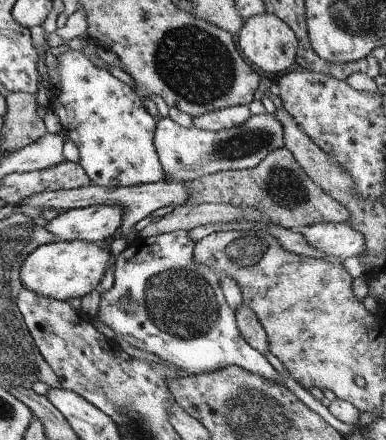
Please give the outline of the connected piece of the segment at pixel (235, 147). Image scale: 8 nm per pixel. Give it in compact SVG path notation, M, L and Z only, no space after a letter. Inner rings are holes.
M271 114L253 115L245 125L209 132L193 127L180 127L169 117L156 122L153 147L163 175L168 181L185 183L215 171L235 171L255 167L273 150L282 147L282 127Z

